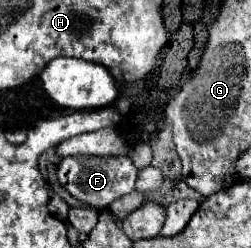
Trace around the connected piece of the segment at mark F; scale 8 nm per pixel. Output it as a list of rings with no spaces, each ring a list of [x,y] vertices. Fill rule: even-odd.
[[[67,156],[61,160],[57,176],[61,186],[83,204],[107,208],[113,200],[129,194],[135,188],[137,168],[129,156]]]

